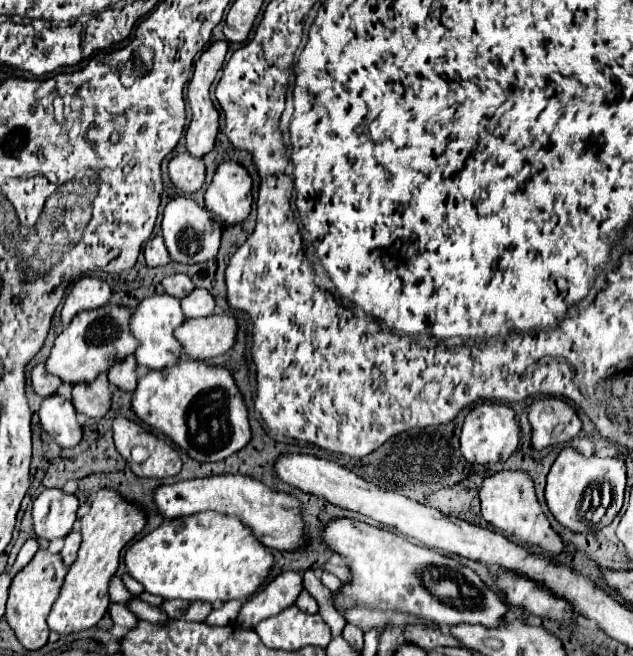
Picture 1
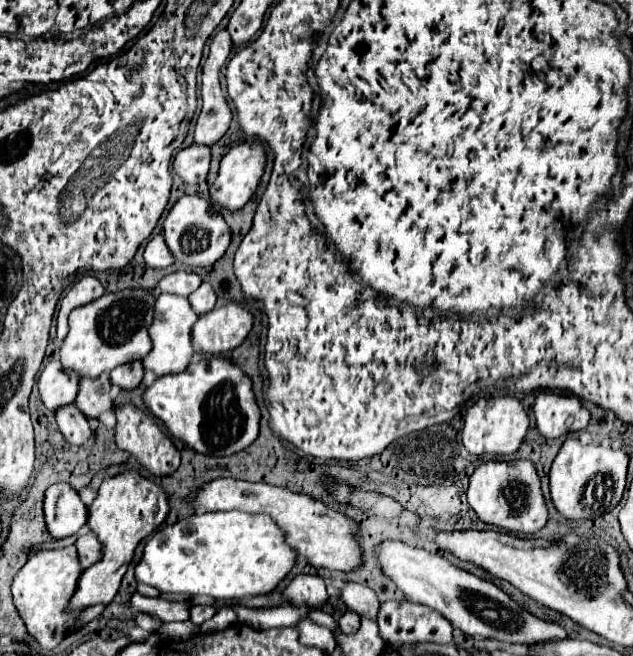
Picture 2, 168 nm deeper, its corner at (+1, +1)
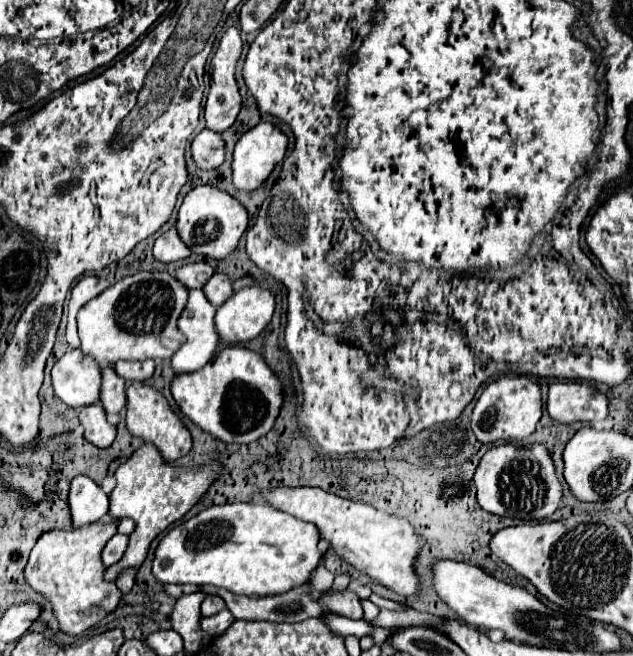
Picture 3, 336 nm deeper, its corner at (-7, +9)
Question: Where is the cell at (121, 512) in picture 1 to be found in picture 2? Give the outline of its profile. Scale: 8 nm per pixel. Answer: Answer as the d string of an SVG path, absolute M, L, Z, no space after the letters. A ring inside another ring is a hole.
M125 471L117 477L105 477L87 515L89 529L101 541L103 557L81 573L77 589L69 601L67 613L75 613L91 605L109 605L115 599L121 579L133 559L137 543L145 539L149 533L153 533L165 521L167 511L169 505L163 489L149 479L143 479L139 473Z

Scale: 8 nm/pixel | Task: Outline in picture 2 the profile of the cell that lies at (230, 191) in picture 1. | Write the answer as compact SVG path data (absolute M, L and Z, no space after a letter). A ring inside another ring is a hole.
M243 143L233 147L219 167L215 183L209 187L209 195L215 203L229 211L241 209L255 193L265 167L265 151L259 143Z

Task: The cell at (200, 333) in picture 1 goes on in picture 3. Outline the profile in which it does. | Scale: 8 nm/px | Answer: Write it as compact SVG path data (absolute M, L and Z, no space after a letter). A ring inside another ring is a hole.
M245 287L227 299L215 315L215 327L223 345L255 339L271 321L275 297L261 287Z

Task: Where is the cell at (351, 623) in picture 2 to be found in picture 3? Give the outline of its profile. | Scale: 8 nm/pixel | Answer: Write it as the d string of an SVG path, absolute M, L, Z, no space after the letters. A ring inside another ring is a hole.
M327 589L321 595L321 601L325 603L327 609L331 609L333 613L339 613L343 617L349 619L363 619L363 607L361 607L361 599L345 589L345 591L335 591L335 589Z

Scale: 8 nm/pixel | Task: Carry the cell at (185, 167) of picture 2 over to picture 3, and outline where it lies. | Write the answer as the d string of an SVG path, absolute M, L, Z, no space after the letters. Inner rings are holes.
M203 129L191 143L191 153L201 169L217 169L225 161L225 143L219 133Z

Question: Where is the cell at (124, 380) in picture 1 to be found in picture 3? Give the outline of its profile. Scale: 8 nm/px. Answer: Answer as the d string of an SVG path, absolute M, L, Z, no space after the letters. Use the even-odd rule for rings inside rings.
M149 359L147 361L117 361L113 369L125 381L147 381L155 371L155 363Z

